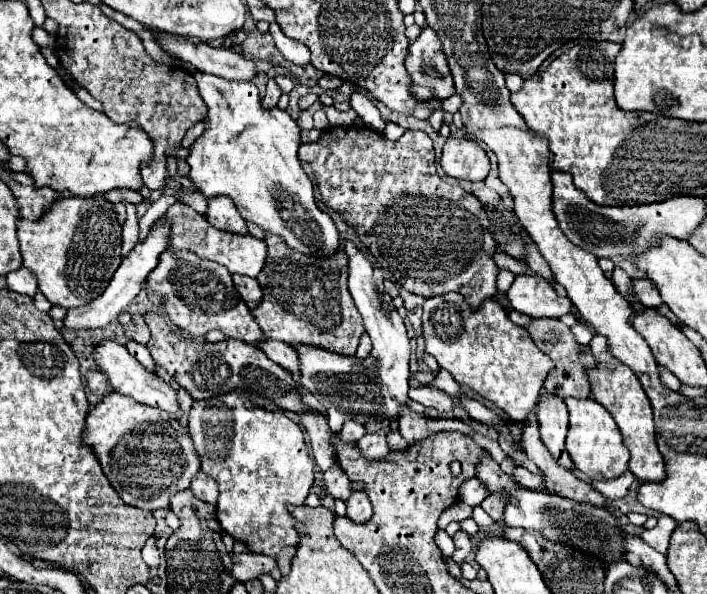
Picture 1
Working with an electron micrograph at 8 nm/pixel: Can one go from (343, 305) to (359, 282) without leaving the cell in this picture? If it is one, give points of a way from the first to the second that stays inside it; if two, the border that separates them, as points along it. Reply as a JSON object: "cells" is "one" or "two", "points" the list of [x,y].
{"cells":"two","points":[[342,249],[348,258],[348,289],[352,294],[356,309],[358,309],[363,317],[365,331]]}

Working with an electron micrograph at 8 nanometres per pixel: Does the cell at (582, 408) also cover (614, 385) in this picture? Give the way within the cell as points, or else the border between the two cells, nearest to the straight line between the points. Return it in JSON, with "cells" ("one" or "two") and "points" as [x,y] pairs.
{"cells":"two","points":[[591,397],[600,405],[603,405],[606,411],[610,412],[616,425],[618,425],[624,445],[628,448],[631,455],[628,470]]}

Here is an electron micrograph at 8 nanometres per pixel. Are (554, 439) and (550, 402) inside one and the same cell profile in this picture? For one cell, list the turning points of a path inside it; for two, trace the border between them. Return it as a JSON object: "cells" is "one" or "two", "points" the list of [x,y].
{"cells":"one","points":[[551,421]]}

